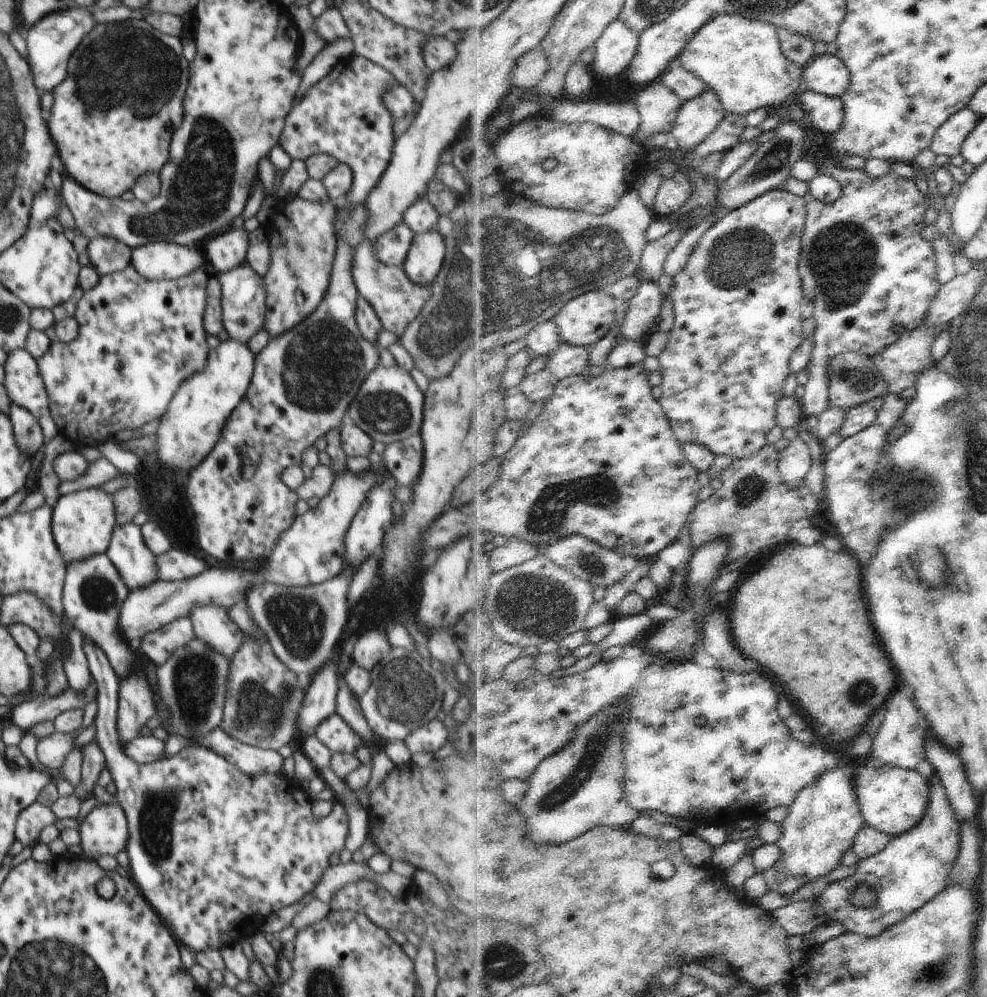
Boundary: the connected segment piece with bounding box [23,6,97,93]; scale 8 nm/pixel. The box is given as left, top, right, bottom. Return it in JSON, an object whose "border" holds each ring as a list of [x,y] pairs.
{"border":[[[68,8],[49,13],[23,34],[28,46],[26,60],[30,66],[35,86],[43,93],[52,92],[67,77],[67,65],[72,54],[79,48],[80,40],[97,28],[90,8]]]}

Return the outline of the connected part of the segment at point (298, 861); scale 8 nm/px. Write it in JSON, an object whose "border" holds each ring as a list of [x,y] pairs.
{"border":[[[85,638],[83,644],[89,672],[97,689],[95,701],[98,705],[98,713],[94,720],[97,729],[95,742],[104,754],[105,767],[110,772],[114,786],[116,786],[117,794],[113,798],[116,799],[116,802],[125,813],[128,824],[129,838],[125,851],[128,853],[128,860],[130,861],[128,867],[130,880],[138,886],[143,898],[148,901],[156,915],[160,916],[173,937],[196,954],[208,950],[220,951],[226,946],[241,943],[246,938],[251,938],[257,932],[261,932],[261,927],[266,923],[267,917],[271,913],[295,904],[312,889],[314,893],[314,888],[320,882],[323,872],[330,866],[330,854],[340,853],[345,848],[348,818],[340,801],[333,800],[333,808],[328,816],[316,821],[312,817],[312,803],[308,800],[310,793],[308,789],[302,788],[302,784],[299,784],[295,779],[290,779],[281,774],[246,775],[244,772],[237,770],[231,763],[228,763],[222,756],[205,747],[192,745],[180,750],[178,754],[174,754],[171,758],[160,759],[154,763],[144,763],[142,765],[127,758],[122,750],[117,730],[119,677],[104,652],[92,640]]]}

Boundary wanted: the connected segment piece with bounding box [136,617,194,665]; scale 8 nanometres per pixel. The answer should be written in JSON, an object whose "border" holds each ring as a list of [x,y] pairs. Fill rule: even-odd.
{"border":[[[179,617],[163,625],[158,631],[146,634],[136,647],[150,662],[162,665],[176,648],[187,645],[193,638],[190,618]]]}

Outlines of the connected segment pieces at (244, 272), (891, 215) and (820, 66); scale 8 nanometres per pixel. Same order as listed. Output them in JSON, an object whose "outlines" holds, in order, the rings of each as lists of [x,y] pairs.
{"outlines":[[[[246,262],[218,276],[223,328],[230,338],[246,345],[263,328],[266,319],[265,281]]],[[[824,159],[818,162],[818,167],[820,168],[821,175],[829,175],[842,182],[844,186],[844,195],[836,203],[831,204],[825,204],[820,200],[815,200],[812,194],[806,197],[808,200],[808,221],[803,241],[801,274],[804,280],[805,296],[807,300],[811,300],[816,306],[813,317],[818,324],[815,332],[816,349],[809,368],[809,382],[806,384],[807,394],[804,396],[804,399],[801,400],[804,413],[807,417],[822,417],[831,408],[831,392],[829,390],[831,385],[830,368],[832,362],[840,354],[851,351],[863,351],[864,354],[874,357],[880,352],[887,350],[890,346],[898,343],[907,331],[913,332],[922,326],[922,322],[925,320],[932,300],[940,291],[940,282],[934,282],[934,280],[936,280],[936,254],[934,254],[934,250],[932,250],[932,244],[930,244],[930,242],[920,242],[920,250],[916,248],[916,246],[918,246],[916,240],[920,240],[920,230],[922,230],[920,222],[924,220],[924,212],[926,212],[926,198],[924,198],[924,196],[920,194],[920,190],[916,188],[916,180],[902,178],[902,176],[898,176],[898,174],[893,171],[883,177],[872,178],[864,169],[846,170],[846,168],[841,168],[836,164],[835,160],[828,161]]],[[[825,53],[805,68],[803,80],[807,90],[843,98],[852,85],[853,73],[843,59]]]]}

